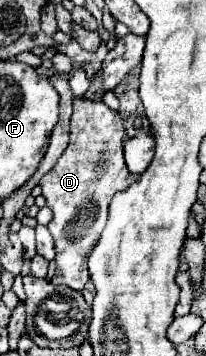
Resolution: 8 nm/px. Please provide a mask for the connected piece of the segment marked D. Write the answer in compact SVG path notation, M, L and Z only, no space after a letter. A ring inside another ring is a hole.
M76 98L74 100L74 114L70 120L70 144L64 150L64 154L60 156L60 160L56 162L56 166L40 180L42 186L42 196L46 198L48 208L54 212L52 222L48 224L48 230L56 242L56 274L52 278L52 284L62 284L74 290L82 290L86 286L86 282L90 282L90 272L88 272L88 256L90 250L94 250L104 226L106 226L106 218L108 218L108 206L110 200L116 192L126 190L126 186L130 186L136 178L130 176L130 172L126 170L124 160L124 140L126 140L126 130L122 124L122 118L118 112L110 110L106 104L90 104L84 98Z

